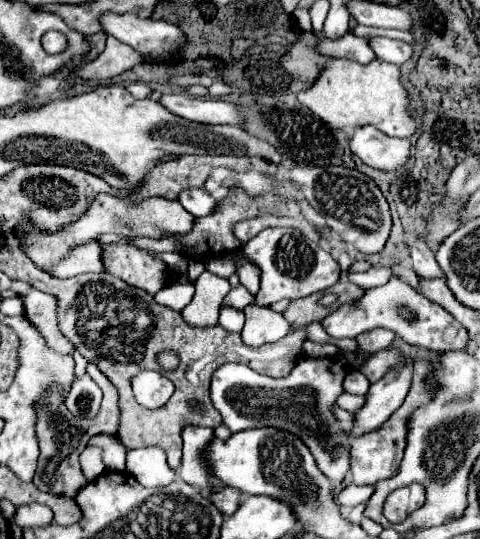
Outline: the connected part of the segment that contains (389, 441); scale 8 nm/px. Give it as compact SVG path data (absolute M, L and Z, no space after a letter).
M415 360L415 376L411 390L403 402L403 406L391 414L389 422L383 424L383 428L377 428L375 432L369 432L367 436L357 436L351 440L351 474L353 474L353 484L377 484L379 480L395 476L399 470L403 450L405 450L405 434L407 434L407 418L409 414L425 404L431 398L431 390L425 386L425 374L429 372L429 362Z

